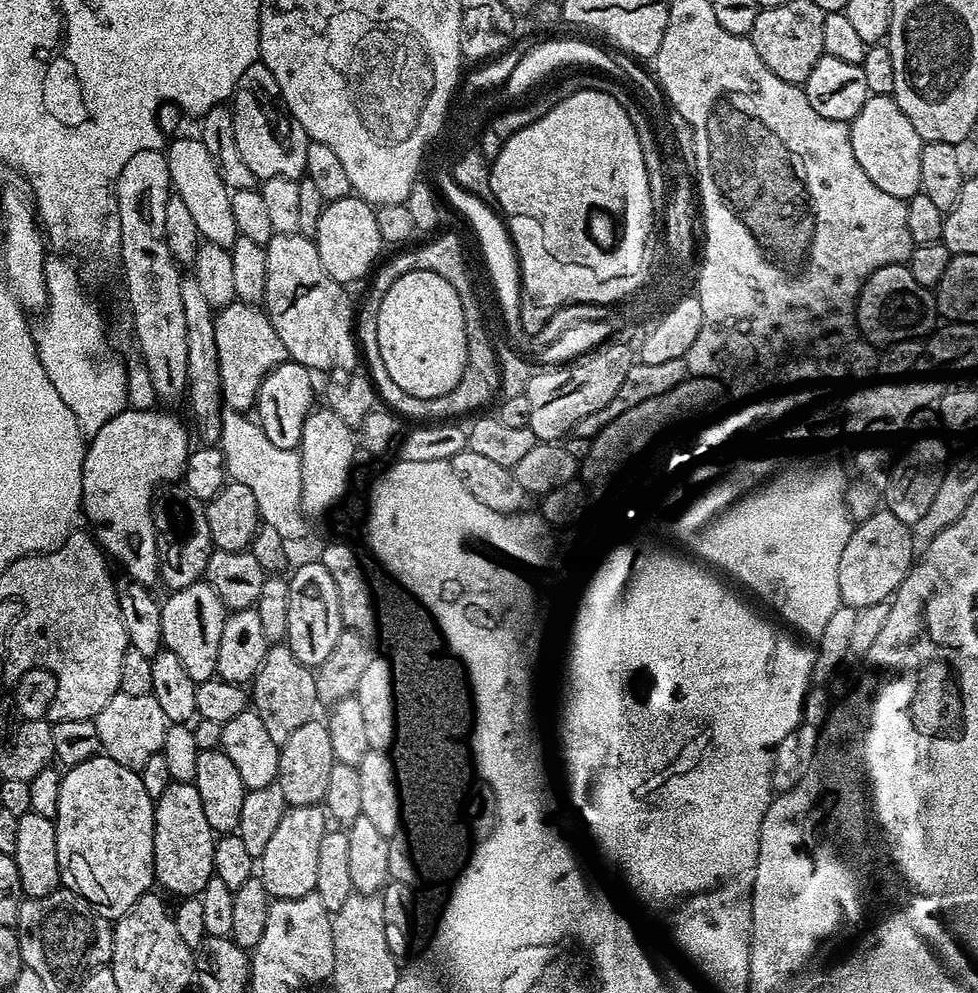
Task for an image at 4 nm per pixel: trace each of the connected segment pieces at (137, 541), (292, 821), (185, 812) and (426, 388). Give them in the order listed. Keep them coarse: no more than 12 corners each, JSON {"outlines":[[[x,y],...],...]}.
{"outlines":[[[190,432],[87,441],[82,516],[127,579],[157,583],[152,491]],[[323,807],[284,811],[258,858],[272,900],[315,893]],[[192,782],[155,800],[154,880],[196,898],[217,837]],[[403,272],[374,335],[405,397],[464,376],[462,302],[444,276]]]}

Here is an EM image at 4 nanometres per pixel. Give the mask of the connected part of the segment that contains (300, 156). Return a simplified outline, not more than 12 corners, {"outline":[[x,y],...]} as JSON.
{"outline":[[263,62],[232,98],[233,147],[261,181],[298,180],[308,135]]}

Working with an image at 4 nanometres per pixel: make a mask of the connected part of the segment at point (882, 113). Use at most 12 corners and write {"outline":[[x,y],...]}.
{"outline":[[891,95],[850,121],[858,166],[903,201],[920,191],[918,130]]}

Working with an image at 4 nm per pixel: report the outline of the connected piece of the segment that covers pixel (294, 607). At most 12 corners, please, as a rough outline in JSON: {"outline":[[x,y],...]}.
{"outline":[[326,566],[287,577],[284,640],[315,670],[342,631]]}

